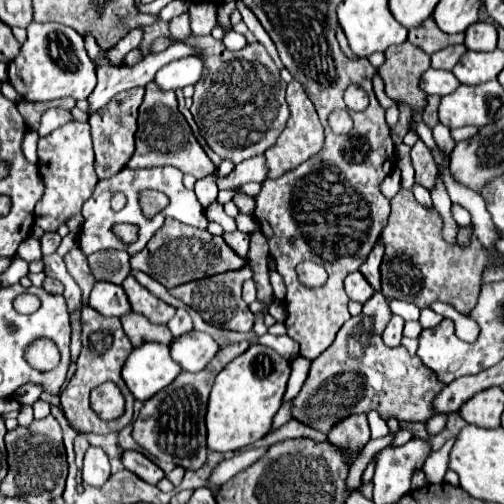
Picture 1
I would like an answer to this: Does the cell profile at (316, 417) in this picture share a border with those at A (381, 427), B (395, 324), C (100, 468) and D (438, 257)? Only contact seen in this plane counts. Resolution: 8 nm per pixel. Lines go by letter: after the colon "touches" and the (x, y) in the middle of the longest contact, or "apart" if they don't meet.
A: touches (378, 412)
B: touches (383, 332)
C: apart
D: touches (384, 295)

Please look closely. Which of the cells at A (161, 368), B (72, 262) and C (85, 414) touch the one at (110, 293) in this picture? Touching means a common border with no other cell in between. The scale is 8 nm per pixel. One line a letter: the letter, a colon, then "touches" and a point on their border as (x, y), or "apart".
A: apart
B: touches (90, 293)
C: touches (102, 313)

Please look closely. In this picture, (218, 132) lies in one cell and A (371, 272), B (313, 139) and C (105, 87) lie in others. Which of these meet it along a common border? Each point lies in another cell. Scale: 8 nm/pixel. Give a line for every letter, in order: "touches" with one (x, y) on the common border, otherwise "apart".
A: apart
B: touches (286, 121)
C: touches (189, 45)

